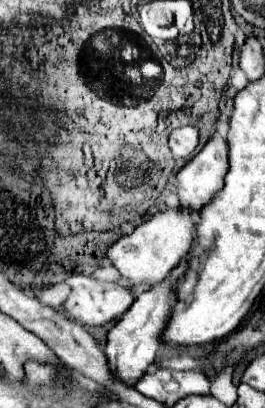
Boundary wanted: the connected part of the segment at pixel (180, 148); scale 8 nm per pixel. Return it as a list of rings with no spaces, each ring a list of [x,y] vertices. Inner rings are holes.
[[[194,125],[178,127],[170,135],[170,151],[174,157],[190,157],[198,145],[198,129]]]

